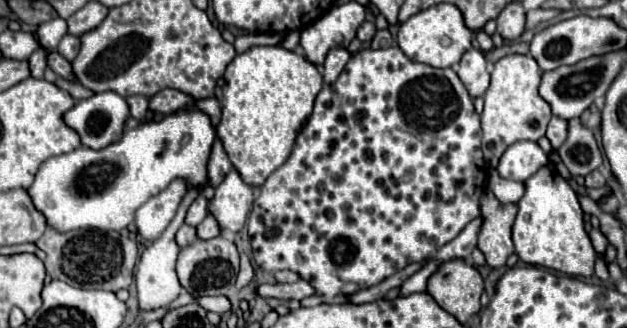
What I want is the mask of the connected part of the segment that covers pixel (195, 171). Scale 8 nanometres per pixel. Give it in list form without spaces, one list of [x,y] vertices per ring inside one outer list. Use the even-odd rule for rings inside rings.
[[[179,109],[171,115],[165,115],[161,121],[145,121],[135,129],[123,133],[123,137],[99,151],[87,149],[81,145],[71,153],[49,157],[35,177],[35,183],[27,189],[35,201],[35,207],[47,217],[47,225],[65,233],[71,229],[99,229],[99,231],[121,231],[135,221],[135,211],[155,193],[161,193],[171,181],[185,179],[193,189],[201,189],[205,199],[213,197],[213,187],[209,185],[207,165],[209,155],[215,143],[215,127],[211,119],[199,109]],[[101,163],[111,163],[117,167],[115,173],[91,173],[93,167]]]

